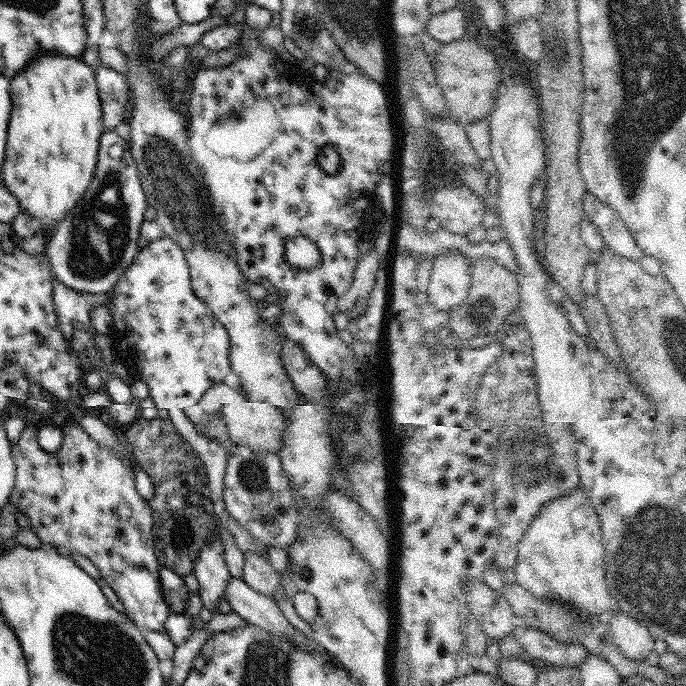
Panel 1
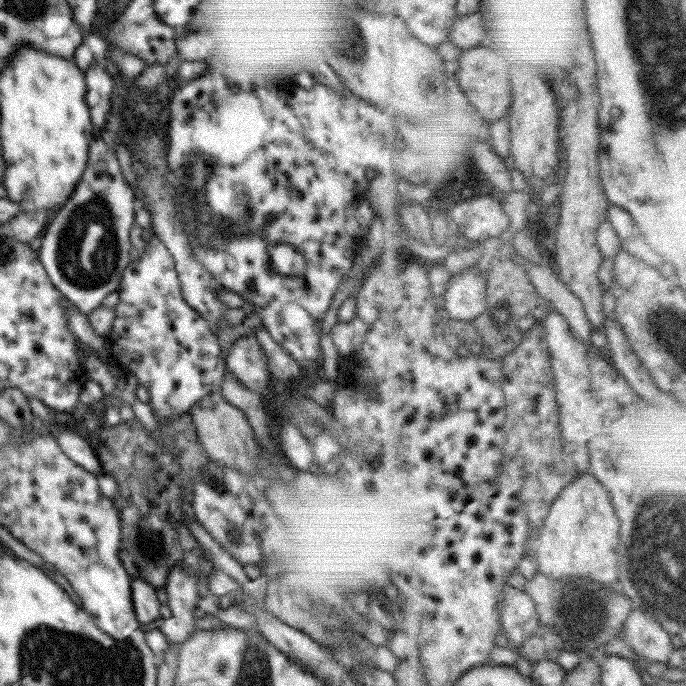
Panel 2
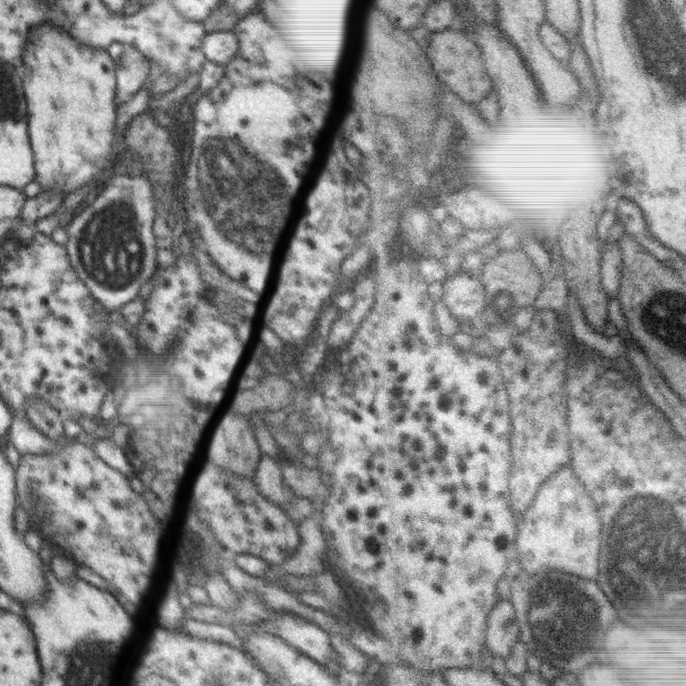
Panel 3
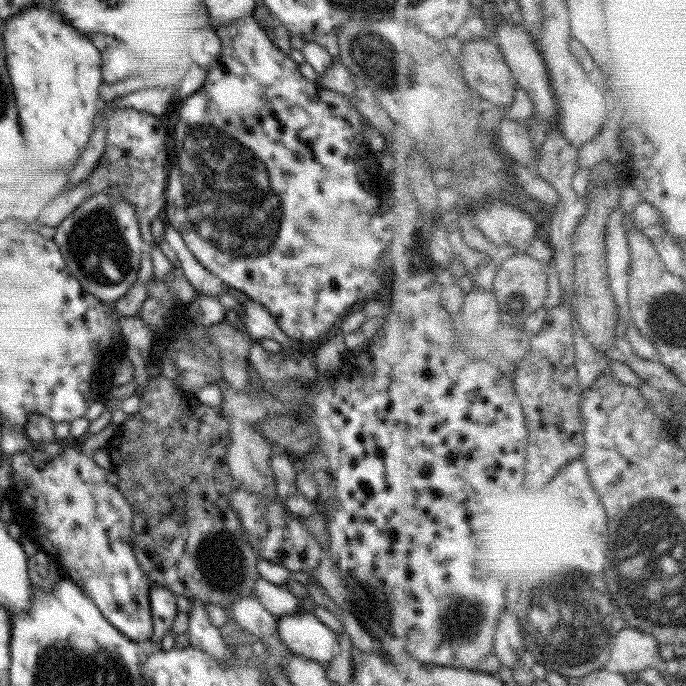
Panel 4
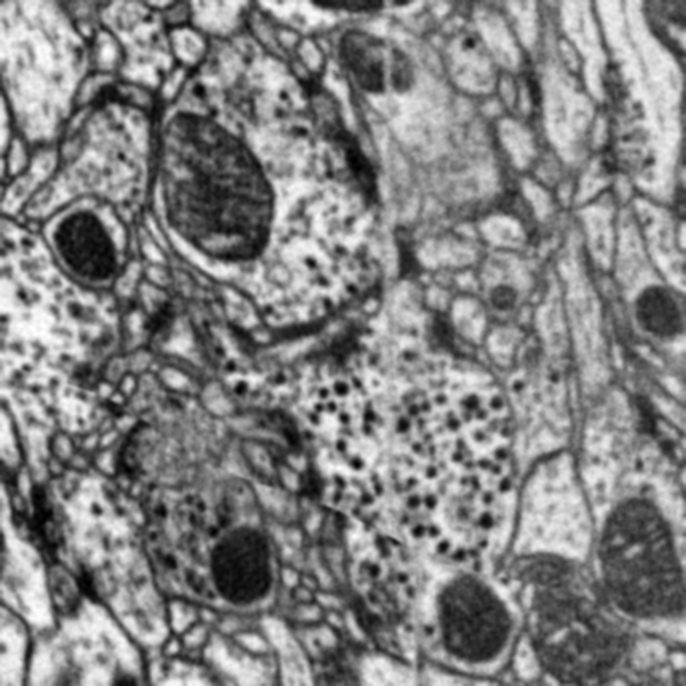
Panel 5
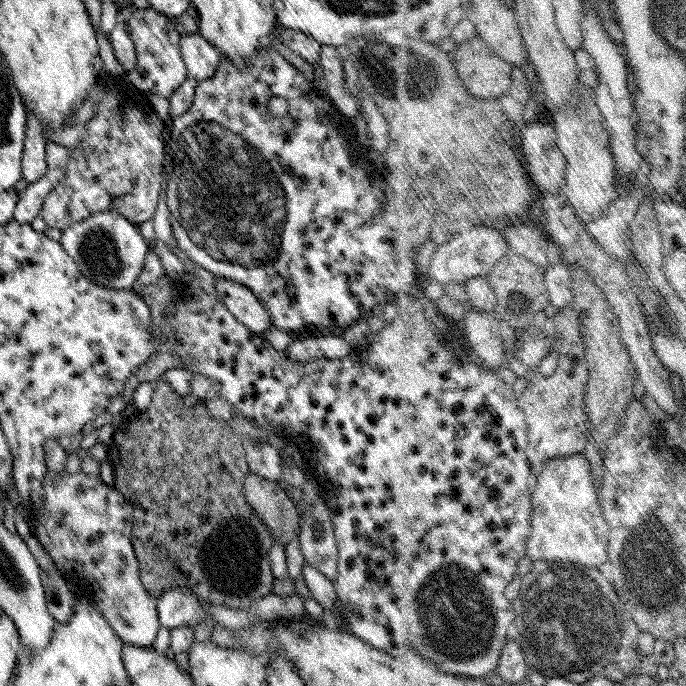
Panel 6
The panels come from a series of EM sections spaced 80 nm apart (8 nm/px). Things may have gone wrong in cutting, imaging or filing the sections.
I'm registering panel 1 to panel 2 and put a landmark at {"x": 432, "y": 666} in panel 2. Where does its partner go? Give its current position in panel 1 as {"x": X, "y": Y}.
{"x": 411, "y": 673}

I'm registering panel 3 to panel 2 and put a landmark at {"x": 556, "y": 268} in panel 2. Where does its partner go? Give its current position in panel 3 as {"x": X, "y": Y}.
{"x": 558, "y": 259}

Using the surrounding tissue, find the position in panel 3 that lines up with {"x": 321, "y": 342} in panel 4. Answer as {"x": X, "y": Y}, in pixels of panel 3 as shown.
{"x": 303, "y": 336}

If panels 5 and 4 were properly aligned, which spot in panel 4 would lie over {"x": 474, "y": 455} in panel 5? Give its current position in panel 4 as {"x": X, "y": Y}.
{"x": 488, "y": 461}

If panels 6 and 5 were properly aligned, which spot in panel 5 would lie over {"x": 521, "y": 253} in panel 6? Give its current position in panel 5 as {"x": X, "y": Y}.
{"x": 507, "y": 247}

